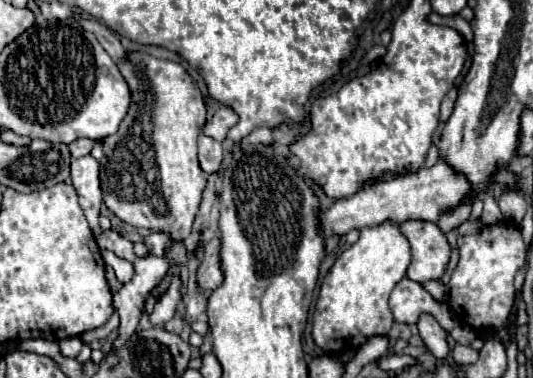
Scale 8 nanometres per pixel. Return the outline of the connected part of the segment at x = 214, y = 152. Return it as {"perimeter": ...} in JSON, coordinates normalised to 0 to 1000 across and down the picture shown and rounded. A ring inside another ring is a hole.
{"perimeter":[[[377,352],[373,357],[373,437],[377,437],[377,447],[388,463],[407,458],[415,442],[415,421],[418,421],[415,378]]]}

